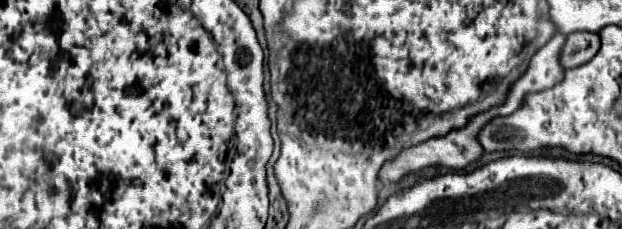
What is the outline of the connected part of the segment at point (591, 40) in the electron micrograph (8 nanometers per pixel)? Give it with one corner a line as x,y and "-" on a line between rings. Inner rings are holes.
571,33
567,37
567,45
563,47
561,53
561,63
565,69
571,67
579,67
583,63
587,63
589,59
593,59
593,55
597,55
601,47
601,37
597,33

